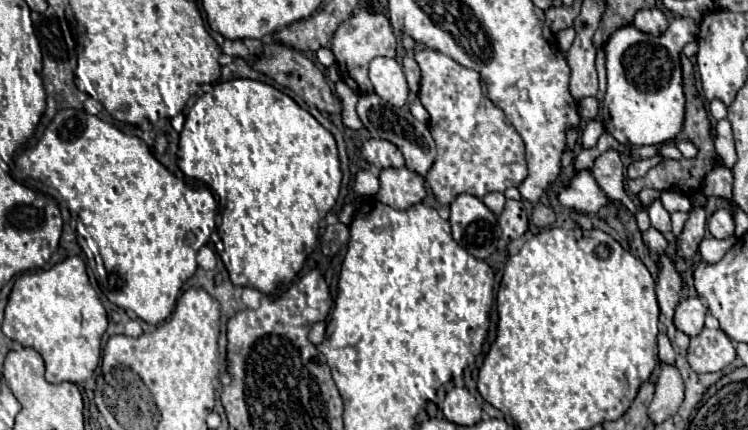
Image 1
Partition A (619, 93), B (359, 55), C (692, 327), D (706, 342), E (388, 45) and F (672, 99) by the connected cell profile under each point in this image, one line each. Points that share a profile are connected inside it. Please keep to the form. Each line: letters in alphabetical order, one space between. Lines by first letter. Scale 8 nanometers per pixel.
A F
B E
C
D

